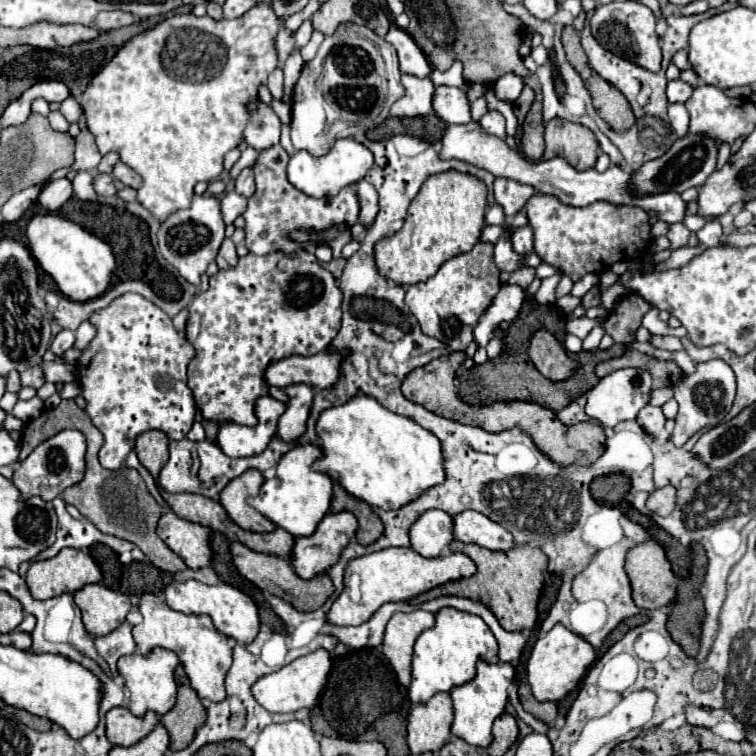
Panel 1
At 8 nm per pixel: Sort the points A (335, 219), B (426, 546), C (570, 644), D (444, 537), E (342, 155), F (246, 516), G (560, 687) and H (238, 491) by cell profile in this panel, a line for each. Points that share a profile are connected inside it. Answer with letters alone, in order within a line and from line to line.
A
B D
C G
E
F H

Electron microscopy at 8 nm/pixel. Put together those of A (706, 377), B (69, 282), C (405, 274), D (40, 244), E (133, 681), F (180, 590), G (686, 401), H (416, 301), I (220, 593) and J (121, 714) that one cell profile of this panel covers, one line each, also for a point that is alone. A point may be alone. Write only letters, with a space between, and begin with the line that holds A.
A G
B D
C
E
F I
H
J

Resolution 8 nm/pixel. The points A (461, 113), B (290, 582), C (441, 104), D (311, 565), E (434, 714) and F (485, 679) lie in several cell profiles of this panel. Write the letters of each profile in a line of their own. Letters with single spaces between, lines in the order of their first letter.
A C
B
D
E
F

